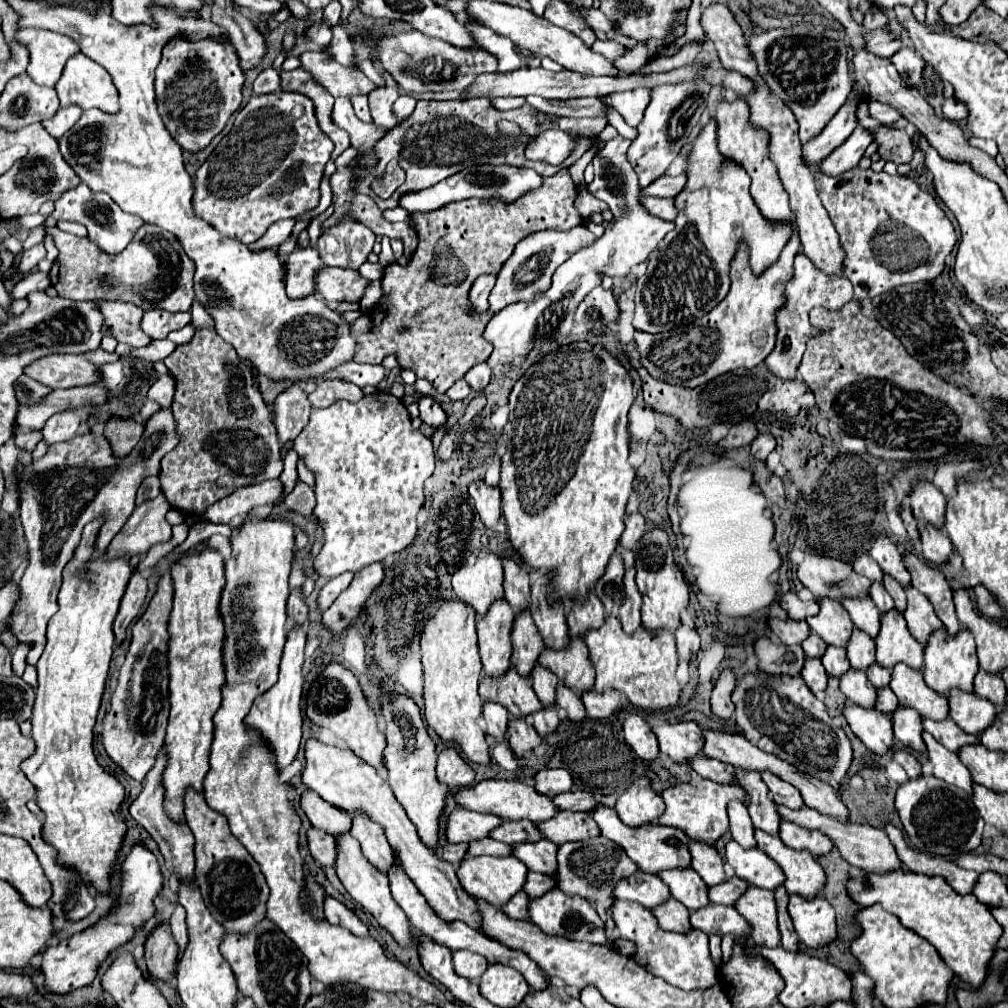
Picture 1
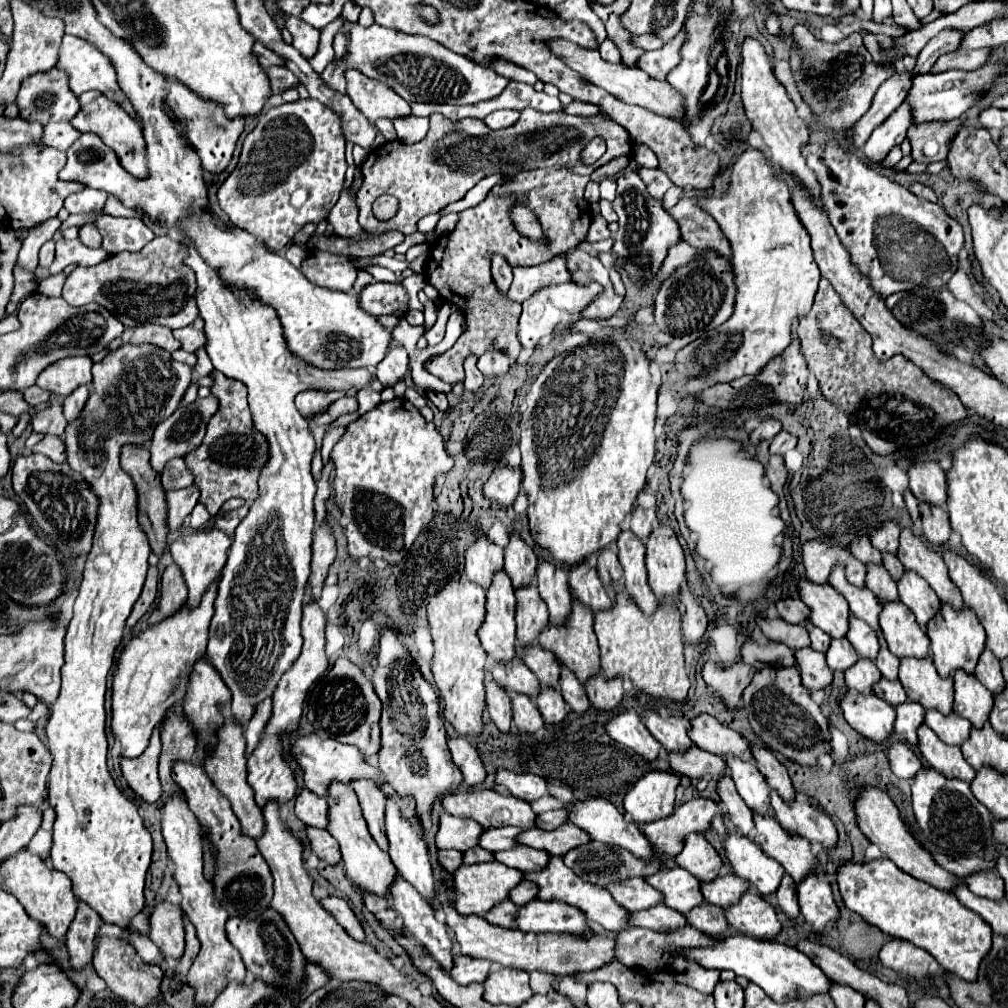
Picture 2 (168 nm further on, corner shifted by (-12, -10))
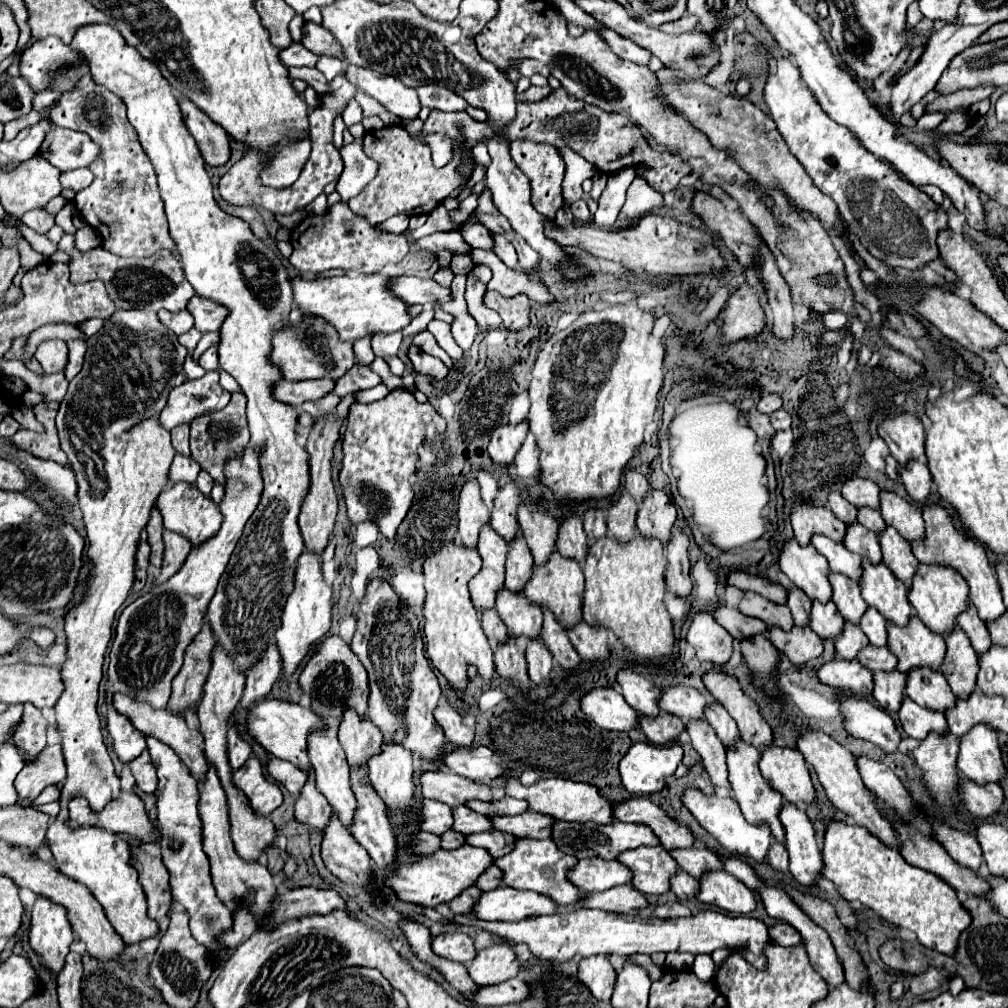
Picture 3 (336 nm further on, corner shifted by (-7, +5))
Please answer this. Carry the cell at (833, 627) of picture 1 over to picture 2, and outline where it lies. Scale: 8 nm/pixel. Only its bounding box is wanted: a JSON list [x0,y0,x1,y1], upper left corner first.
[797,577,849,637]

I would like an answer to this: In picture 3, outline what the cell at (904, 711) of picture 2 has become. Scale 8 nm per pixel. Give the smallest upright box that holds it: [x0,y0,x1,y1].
[874,672,906,712]

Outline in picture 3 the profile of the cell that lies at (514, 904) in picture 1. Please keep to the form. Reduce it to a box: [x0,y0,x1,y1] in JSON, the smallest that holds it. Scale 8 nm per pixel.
[450,886,482,916]

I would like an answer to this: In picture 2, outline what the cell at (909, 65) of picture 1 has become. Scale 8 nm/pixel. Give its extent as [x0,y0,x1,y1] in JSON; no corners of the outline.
[931,49,993,73]

